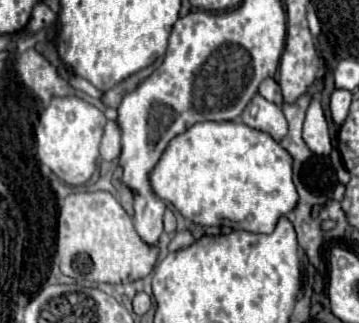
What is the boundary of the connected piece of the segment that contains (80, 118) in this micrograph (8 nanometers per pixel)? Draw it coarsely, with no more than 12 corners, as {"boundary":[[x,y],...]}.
{"boundary":[[54,97],[38,159],[68,185],[96,173],[104,113]]}

